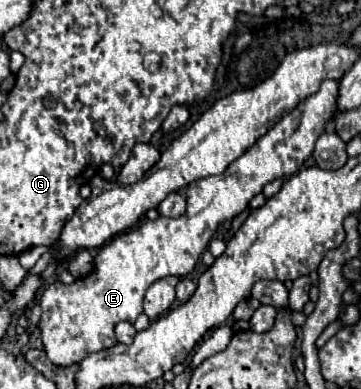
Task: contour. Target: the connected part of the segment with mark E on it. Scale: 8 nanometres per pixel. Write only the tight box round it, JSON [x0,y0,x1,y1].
[39,81,339,367]

